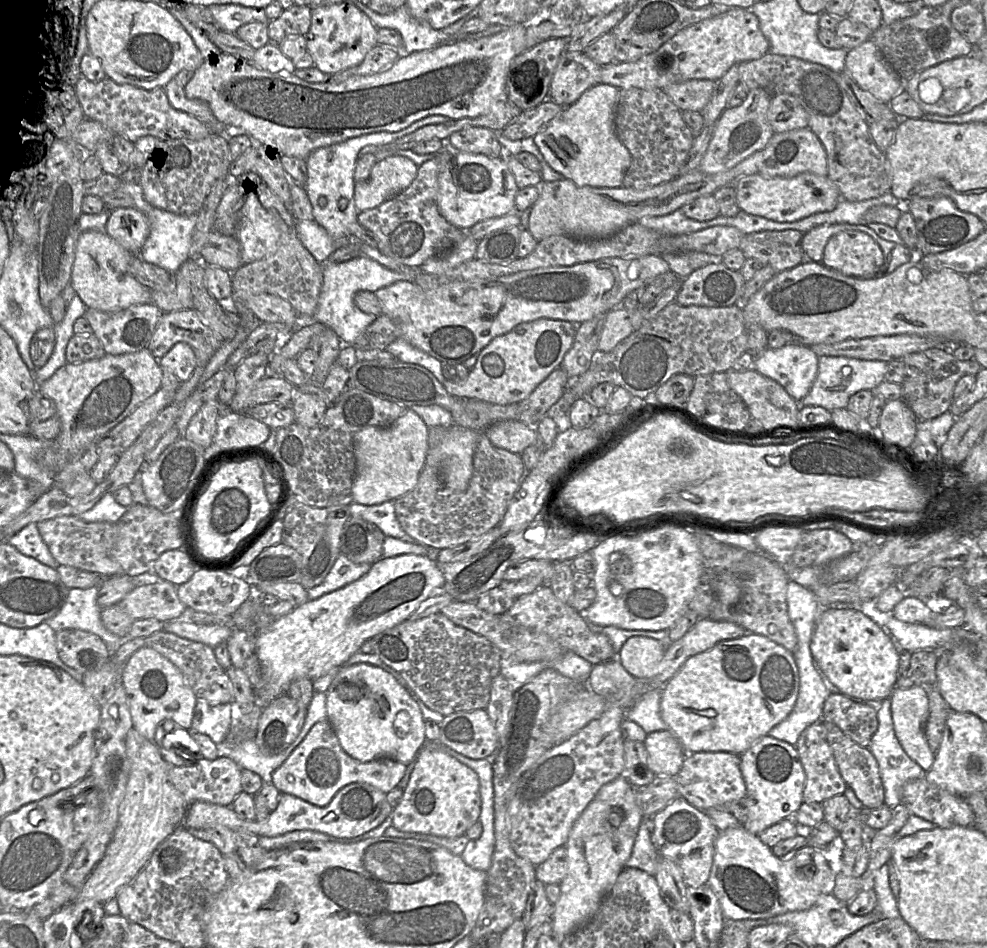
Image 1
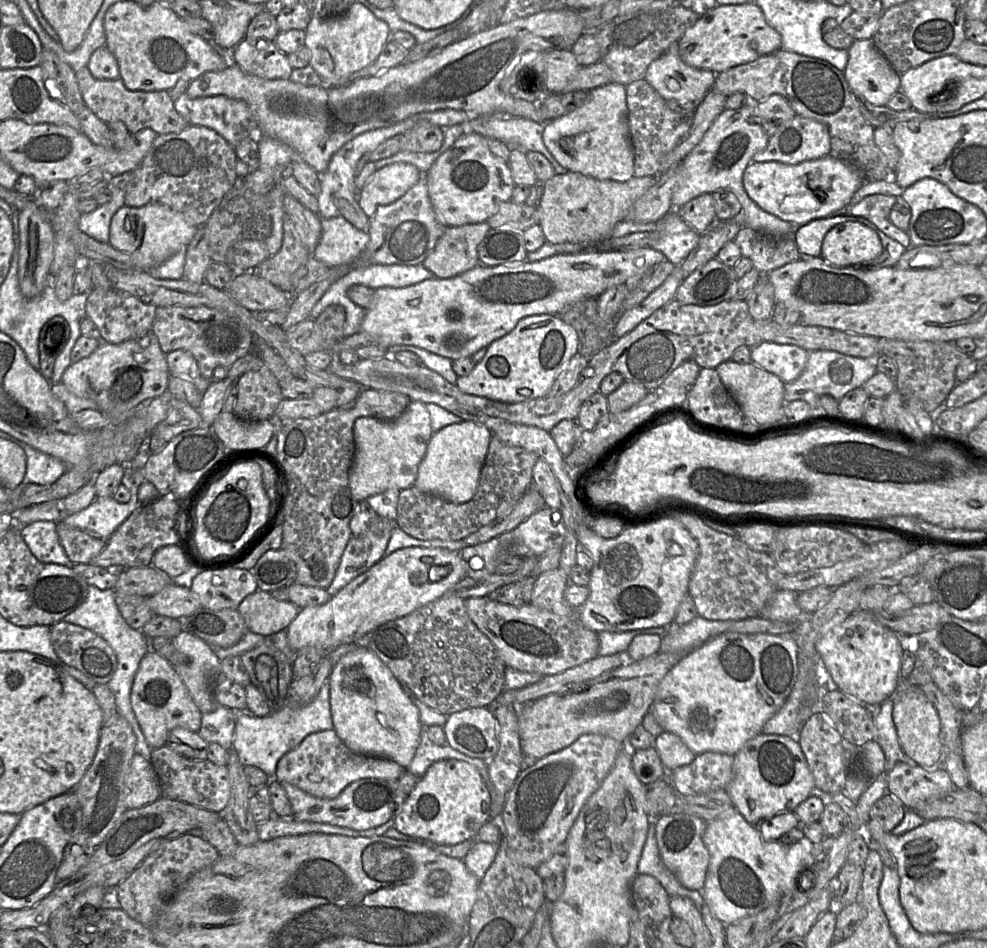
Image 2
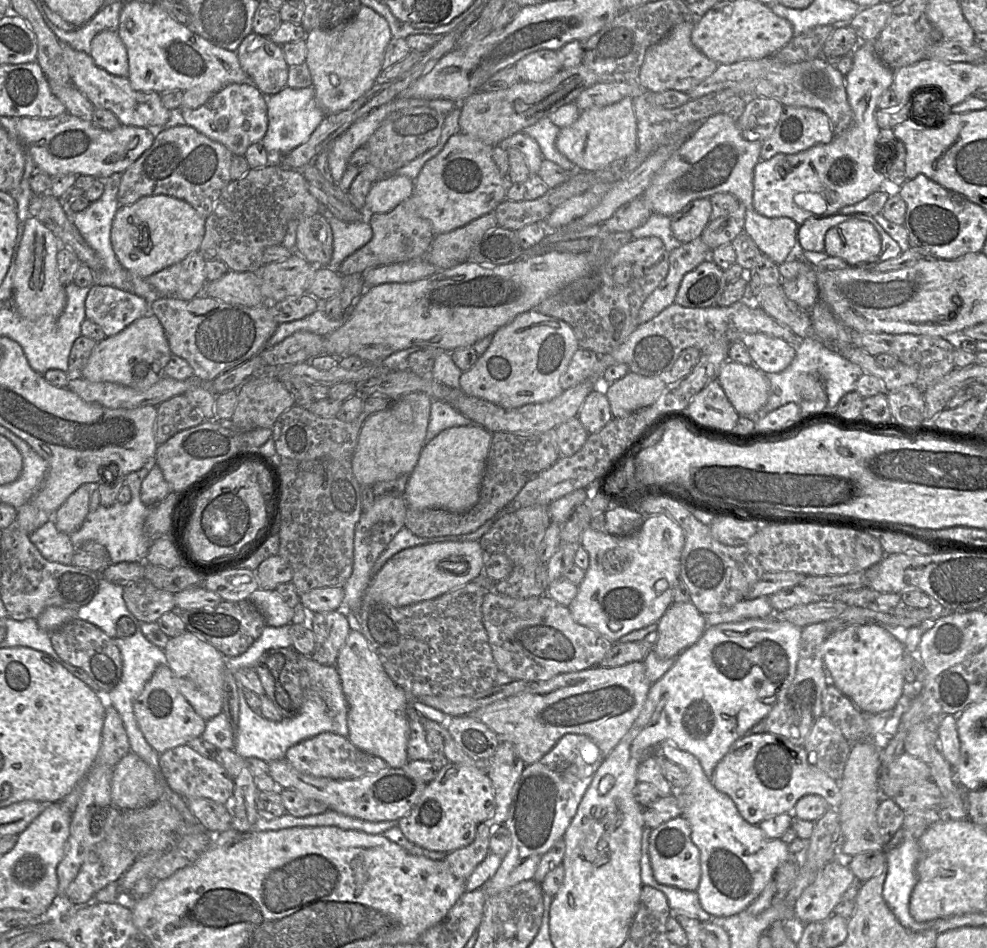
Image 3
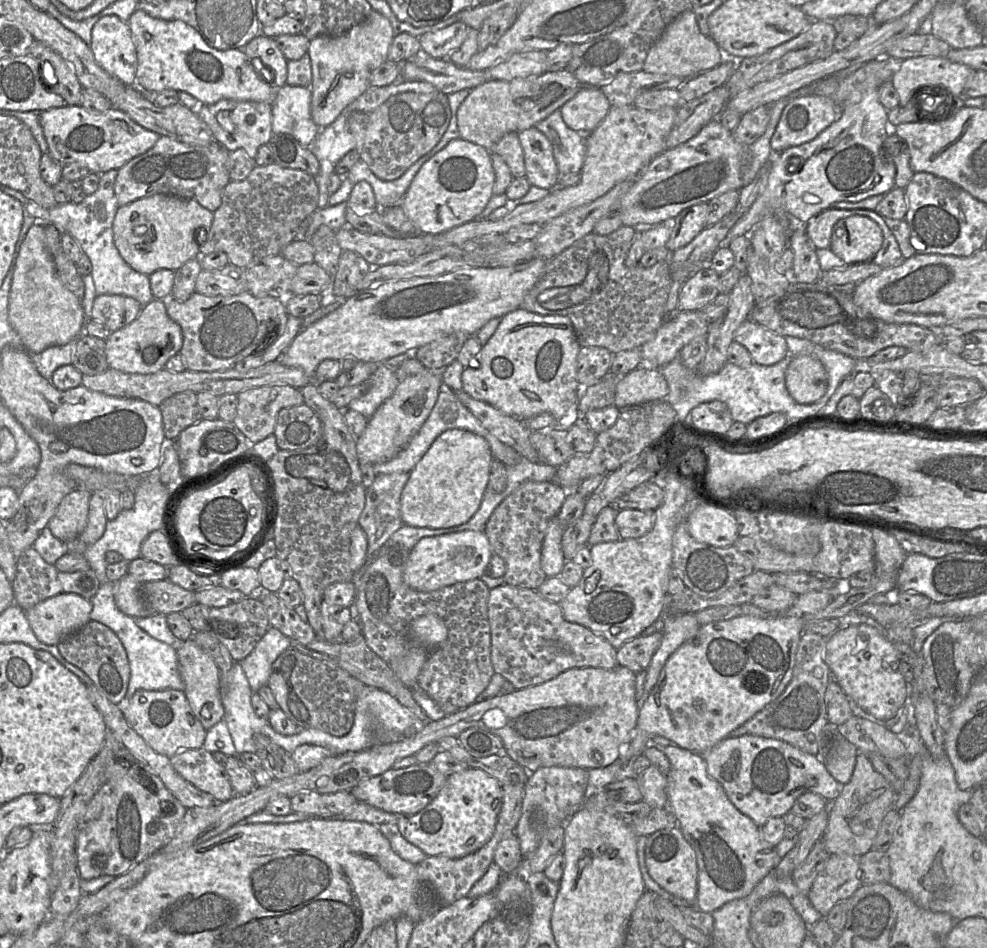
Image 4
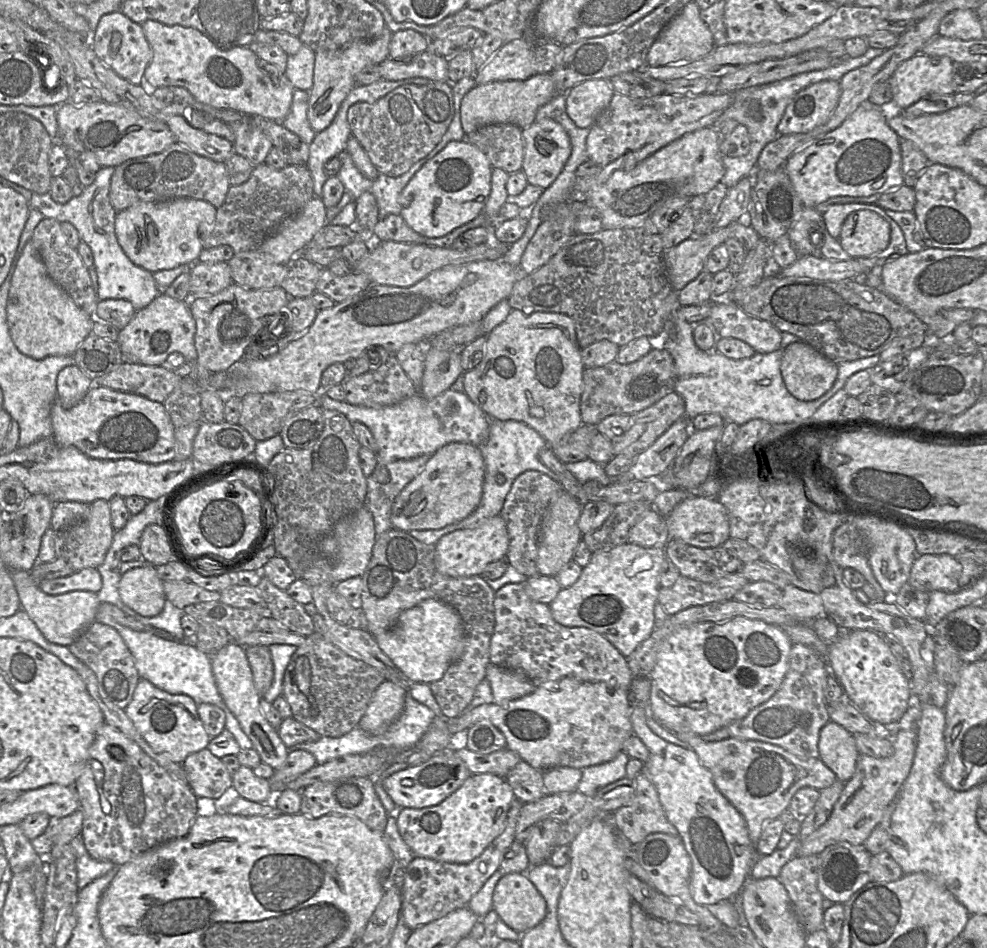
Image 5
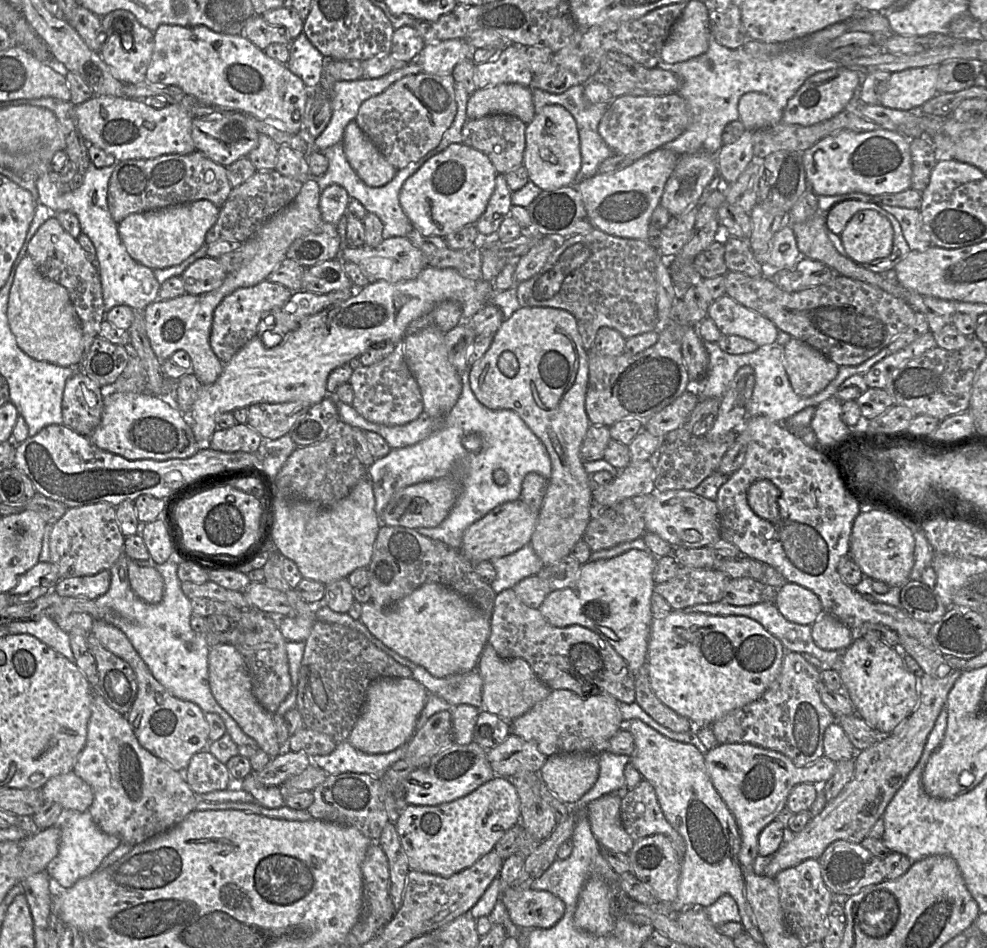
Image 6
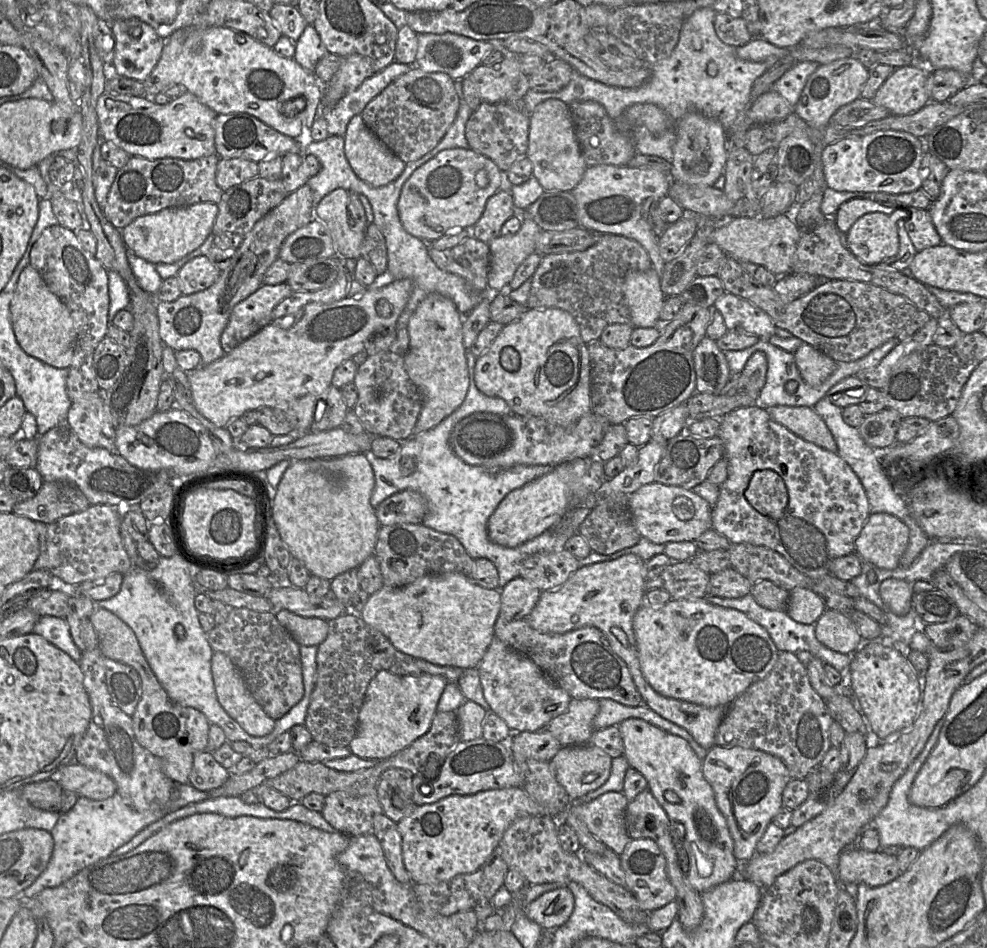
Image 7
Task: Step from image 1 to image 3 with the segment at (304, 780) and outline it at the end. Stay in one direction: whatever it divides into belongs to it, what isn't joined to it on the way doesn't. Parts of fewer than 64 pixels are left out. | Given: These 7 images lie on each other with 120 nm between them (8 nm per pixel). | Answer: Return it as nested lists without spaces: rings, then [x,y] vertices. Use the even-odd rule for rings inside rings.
[[[323,732],[293,745],[287,750],[285,760],[302,773],[335,780],[357,779],[388,768],[382,758],[359,750],[347,737],[332,732]]]

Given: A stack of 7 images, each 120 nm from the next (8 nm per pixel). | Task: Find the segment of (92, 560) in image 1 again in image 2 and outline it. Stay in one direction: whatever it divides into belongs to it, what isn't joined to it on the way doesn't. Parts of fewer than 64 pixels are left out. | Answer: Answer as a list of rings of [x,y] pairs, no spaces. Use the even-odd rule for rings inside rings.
[[[57,522],[56,531],[66,555],[74,564],[90,564],[105,547],[107,539],[94,532],[85,532]]]

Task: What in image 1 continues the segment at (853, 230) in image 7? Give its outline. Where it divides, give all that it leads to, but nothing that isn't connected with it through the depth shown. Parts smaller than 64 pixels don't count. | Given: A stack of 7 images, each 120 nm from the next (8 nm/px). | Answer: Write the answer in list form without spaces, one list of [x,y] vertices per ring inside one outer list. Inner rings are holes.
[[[844,231],[833,235],[824,248],[822,264],[845,276],[868,278],[878,274],[884,262],[880,246],[866,233]]]

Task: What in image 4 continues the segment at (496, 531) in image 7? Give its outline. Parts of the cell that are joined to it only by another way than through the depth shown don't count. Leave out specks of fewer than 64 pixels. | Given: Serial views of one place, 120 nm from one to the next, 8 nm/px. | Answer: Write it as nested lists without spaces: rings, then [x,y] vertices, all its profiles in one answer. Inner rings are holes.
[[[462,531],[422,538],[411,550],[403,579],[414,590],[430,592],[483,576],[493,555],[484,531]]]

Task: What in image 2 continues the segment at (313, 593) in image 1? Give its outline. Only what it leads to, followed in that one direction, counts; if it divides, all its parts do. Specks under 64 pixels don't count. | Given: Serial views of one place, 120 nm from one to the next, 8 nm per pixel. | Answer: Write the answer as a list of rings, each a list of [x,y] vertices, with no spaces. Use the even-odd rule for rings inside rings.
[[[380,517],[370,531],[359,537],[351,537],[340,560],[335,577],[326,591],[335,595],[354,578],[370,569],[384,557],[396,521]]]

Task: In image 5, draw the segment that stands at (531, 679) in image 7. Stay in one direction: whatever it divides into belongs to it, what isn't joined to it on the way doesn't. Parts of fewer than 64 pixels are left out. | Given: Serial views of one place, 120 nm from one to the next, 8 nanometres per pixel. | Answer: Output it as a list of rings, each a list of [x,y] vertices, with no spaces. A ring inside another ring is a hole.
[[[487,665],[485,678],[489,681],[493,703],[506,705],[512,700],[531,694],[536,686],[520,671]]]

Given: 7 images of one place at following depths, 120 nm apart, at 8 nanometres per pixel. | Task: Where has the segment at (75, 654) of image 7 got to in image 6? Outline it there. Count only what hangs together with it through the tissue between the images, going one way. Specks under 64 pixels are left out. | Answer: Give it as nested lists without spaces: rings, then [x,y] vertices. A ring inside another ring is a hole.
[[[43,616],[34,620],[11,621],[6,625],[9,634],[30,634],[53,650],[75,663],[69,633],[63,631],[50,617]]]

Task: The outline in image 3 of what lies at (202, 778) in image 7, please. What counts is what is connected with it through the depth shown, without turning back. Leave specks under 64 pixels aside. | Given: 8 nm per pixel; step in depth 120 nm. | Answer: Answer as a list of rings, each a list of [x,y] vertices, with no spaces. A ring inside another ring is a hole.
[[[180,745],[159,755],[159,768],[169,787],[185,799],[206,798],[228,806],[234,779],[215,760],[208,759],[188,745]]]

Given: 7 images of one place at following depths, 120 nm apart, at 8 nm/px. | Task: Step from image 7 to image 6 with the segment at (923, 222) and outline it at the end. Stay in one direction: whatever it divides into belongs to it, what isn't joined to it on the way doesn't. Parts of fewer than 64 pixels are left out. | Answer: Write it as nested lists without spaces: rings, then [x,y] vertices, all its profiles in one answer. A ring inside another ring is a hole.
[[[882,202],[877,203],[892,214],[900,223],[905,240],[913,251],[924,251],[932,246],[929,234],[924,230],[919,209],[894,207]]]

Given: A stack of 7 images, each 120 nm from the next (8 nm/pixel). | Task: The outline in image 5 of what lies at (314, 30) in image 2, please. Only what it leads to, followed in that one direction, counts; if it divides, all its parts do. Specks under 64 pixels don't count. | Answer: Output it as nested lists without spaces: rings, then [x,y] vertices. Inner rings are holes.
[[[386,26],[381,35],[371,41],[352,42],[338,50],[316,51],[313,85],[309,90],[307,116],[312,129],[318,133],[333,121],[341,103],[356,85],[357,74],[368,65],[378,65],[389,57],[393,32]]]

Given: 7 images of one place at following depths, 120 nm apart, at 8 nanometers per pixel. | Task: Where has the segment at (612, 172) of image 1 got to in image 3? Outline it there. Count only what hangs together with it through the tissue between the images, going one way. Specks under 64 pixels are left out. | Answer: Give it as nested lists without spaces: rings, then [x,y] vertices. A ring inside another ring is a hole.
[[[625,97],[614,104],[580,112],[570,126],[560,129],[556,148],[577,167],[577,170],[597,171],[625,159],[637,151],[637,120],[633,100]]]

